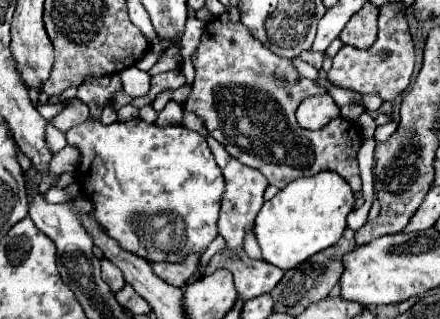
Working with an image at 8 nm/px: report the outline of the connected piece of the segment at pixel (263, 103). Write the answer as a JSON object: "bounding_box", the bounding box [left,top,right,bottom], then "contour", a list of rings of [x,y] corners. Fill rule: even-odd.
{"bounding_box":[185,18,363,192],"contour":[[[219,18],[211,20],[201,36],[197,50],[191,54],[195,66],[195,84],[191,96],[185,102],[185,108],[199,118],[203,118],[209,134],[225,146],[225,150],[237,158],[241,164],[259,170],[269,184],[285,188],[299,176],[313,176],[323,170],[333,170],[345,178],[353,192],[361,190],[361,176],[357,166],[357,150],[361,148],[363,136],[357,124],[335,118],[321,130],[303,130],[295,122],[295,110],[304,98],[327,93],[326,89],[316,85],[315,81],[304,78],[295,70],[293,62],[287,58],[273,56],[259,40],[249,36],[249,30],[241,22],[221,22]]]}

